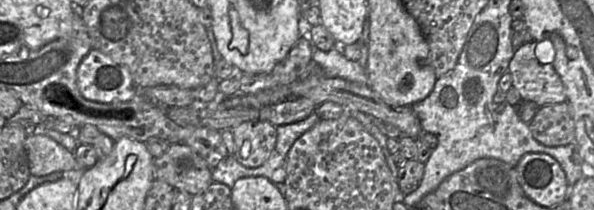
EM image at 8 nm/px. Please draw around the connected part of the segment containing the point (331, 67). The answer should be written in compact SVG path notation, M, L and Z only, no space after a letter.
M334 47L329 51L314 49L312 59L322 67L324 75L329 78L343 78L351 82L368 84L366 68L358 61L348 60Z

